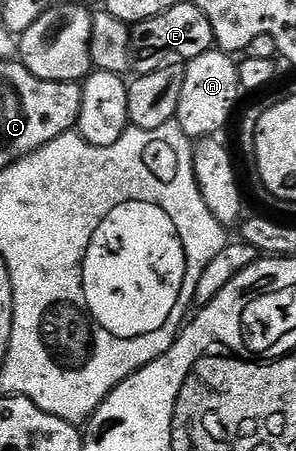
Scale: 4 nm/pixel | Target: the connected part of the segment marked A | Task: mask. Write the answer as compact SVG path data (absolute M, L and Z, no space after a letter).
M214 47L203 55L191 59L185 65L183 79L183 95L179 95L179 107L175 124L191 139L209 139L224 127L237 105L237 100L243 97L239 83L238 62L228 53L222 53Z

